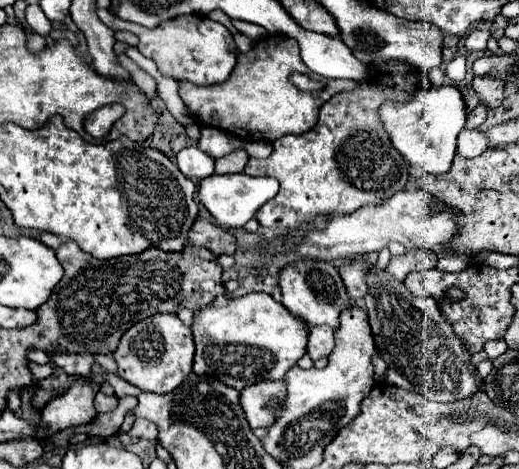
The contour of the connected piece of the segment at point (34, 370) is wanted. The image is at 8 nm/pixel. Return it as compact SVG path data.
M28 363L28 369L30 369L30 373L32 373L32 377L36 377L38 381L40 379L46 379L50 373L52 373L52 369L54 369L54 363L46 363L46 365L36 365L36 363Z

